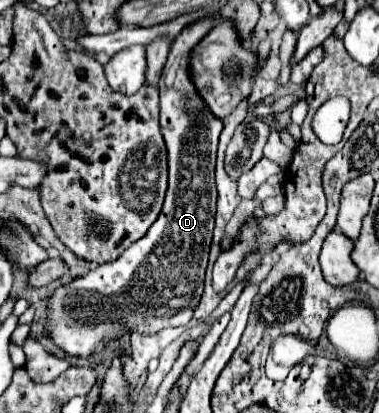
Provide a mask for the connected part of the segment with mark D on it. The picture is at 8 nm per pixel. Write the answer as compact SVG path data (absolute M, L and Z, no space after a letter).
M200 20L188 28L176 38L176 42L170 46L168 62L162 70L160 78L160 126L162 136L166 140L168 148L168 192L162 206L160 216L148 228L148 232L136 240L128 250L122 252L122 256L114 262L98 266L98 270L90 270L84 276L78 276L74 282L60 286L56 294L50 298L48 306L48 332L54 344L58 344L62 350L74 354L74 356L92 356L94 352L102 352L104 346L116 338L122 332L138 330L140 334L154 334L168 326L184 326L190 322L194 308L200 302L202 288L204 288L204 272L208 262L208 250L212 242L212 230L214 230L214 214L216 214L216 184L214 184L214 164L216 164L216 146L218 136L222 132L222 120L214 118L210 110L206 108L204 100L198 96L190 72L188 72L188 60L190 52L200 42L202 36L216 24L214 20Z

